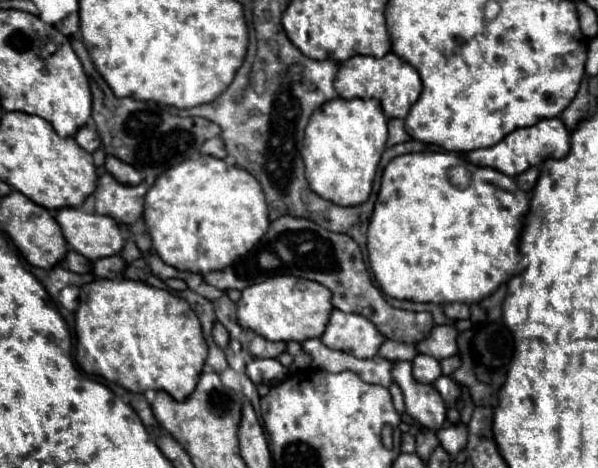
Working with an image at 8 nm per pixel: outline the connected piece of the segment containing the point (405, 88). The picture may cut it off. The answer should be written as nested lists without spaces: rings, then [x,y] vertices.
[[[389,52],[383,58],[373,56],[353,56],[345,62],[341,62],[337,78],[335,78],[335,90],[341,98],[377,98],[381,102],[383,114],[387,118],[405,118],[409,108],[417,102],[421,94],[421,78],[413,66],[403,62],[397,54]]]

